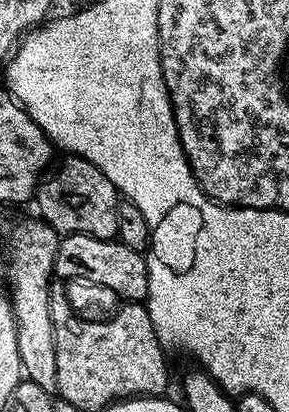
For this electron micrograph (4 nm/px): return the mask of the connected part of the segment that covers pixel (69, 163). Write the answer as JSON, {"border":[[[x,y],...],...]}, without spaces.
{"border":[[[65,154],[63,158],[60,168],[41,178],[36,185],[34,204],[40,210],[37,211],[39,218],[50,224],[61,237],[89,235],[99,239],[115,239],[118,233],[118,205],[122,198],[120,192],[110,177],[98,169],[98,165],[90,165],[90,161],[80,155]]]}

